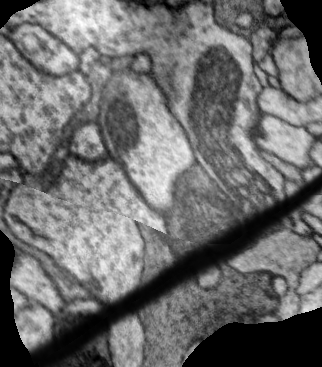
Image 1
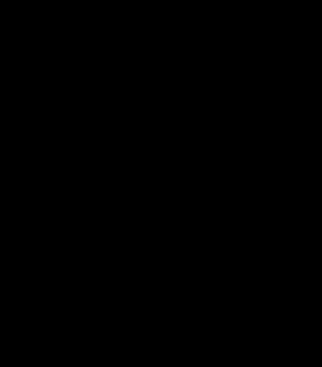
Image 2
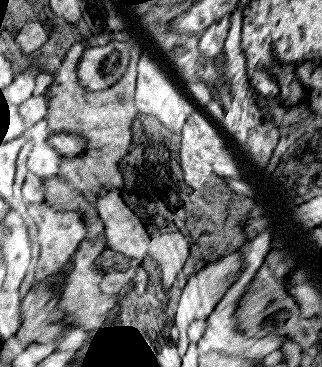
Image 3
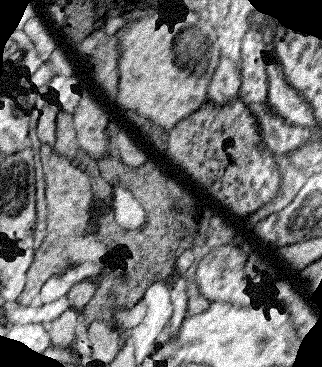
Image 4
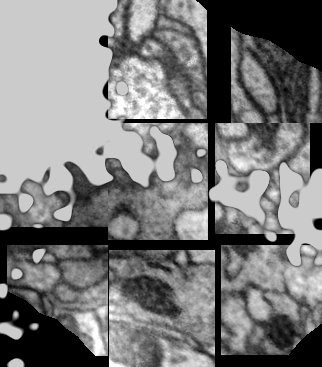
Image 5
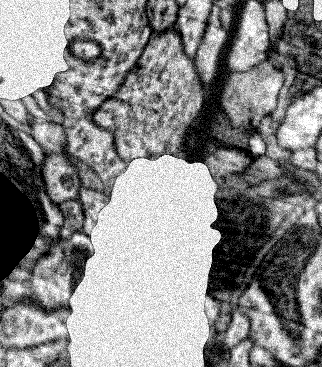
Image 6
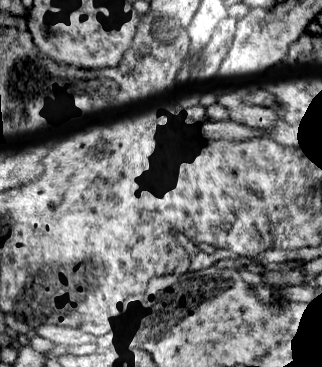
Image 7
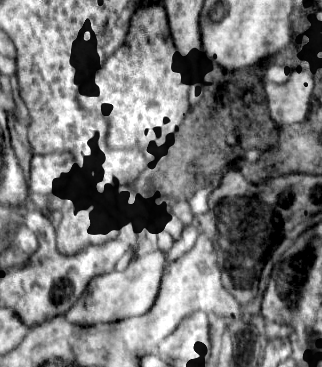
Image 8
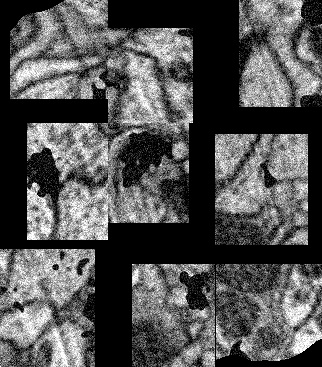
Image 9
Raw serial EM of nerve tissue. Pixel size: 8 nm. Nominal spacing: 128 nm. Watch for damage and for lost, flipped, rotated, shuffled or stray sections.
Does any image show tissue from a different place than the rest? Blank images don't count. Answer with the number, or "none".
7

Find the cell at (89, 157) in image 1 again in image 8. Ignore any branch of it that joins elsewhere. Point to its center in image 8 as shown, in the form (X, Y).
(182, 5)

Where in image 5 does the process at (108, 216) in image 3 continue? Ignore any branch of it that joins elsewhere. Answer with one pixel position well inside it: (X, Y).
(198, 232)

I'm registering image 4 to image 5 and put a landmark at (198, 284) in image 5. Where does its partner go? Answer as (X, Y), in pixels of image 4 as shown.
(96, 228)

